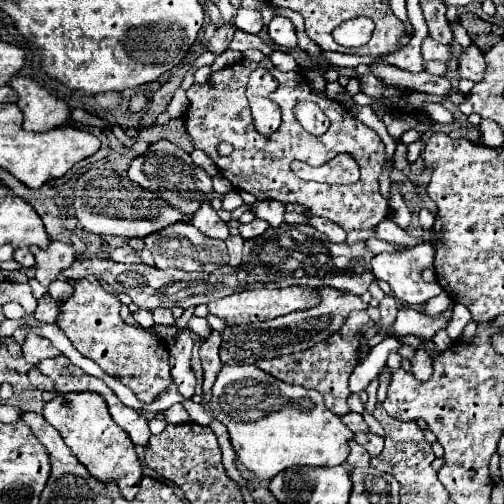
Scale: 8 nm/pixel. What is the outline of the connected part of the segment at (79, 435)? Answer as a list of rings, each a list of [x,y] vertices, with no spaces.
[[[67,393],[57,395],[53,401],[45,403],[43,417],[49,421],[63,437],[65,445],[73,451],[73,455],[87,467],[87,471],[103,481],[115,481],[121,489],[121,493],[127,499],[133,499],[137,495],[137,481],[143,477],[141,473],[141,461],[135,453],[135,445],[131,443],[129,435],[113,423],[107,403],[101,399],[101,395],[95,393]]]

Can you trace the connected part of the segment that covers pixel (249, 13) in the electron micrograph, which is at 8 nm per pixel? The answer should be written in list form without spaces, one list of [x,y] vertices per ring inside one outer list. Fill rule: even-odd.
[[[239,7],[237,15],[233,19],[233,25],[241,31],[247,31],[247,33],[259,33],[263,29],[263,19],[261,19],[259,11]]]

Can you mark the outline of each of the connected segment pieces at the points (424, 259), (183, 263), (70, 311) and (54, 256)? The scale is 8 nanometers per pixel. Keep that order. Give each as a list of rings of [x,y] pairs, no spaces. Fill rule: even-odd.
[[[430,242],[417,245],[413,249],[405,249],[405,251],[395,251],[395,253],[379,253],[371,259],[371,269],[373,269],[373,275],[377,279],[383,279],[391,285],[393,289],[393,295],[409,305],[413,303],[425,303],[429,301],[431,297],[439,295],[443,289],[439,287],[437,281],[433,283],[427,283],[423,281],[421,277],[421,271],[425,268],[433,268],[435,257],[435,248]]]
[[[179,221],[173,223],[171,227],[165,227],[153,235],[147,235],[143,239],[145,249],[153,253],[155,267],[163,269],[163,259],[167,259],[167,265],[173,269],[183,269],[183,271],[207,271],[211,273],[213,267],[219,267],[217,263],[209,263],[209,259],[227,259],[225,257],[225,243],[219,239],[211,239],[203,235],[191,221]]]
[[[95,277],[79,279],[74,285],[73,295],[59,305],[61,315],[57,325],[69,337],[73,347],[87,359],[93,359],[107,375],[119,379],[129,387],[139,401],[153,403],[167,387],[173,385],[169,351],[163,343],[147,335],[141,327],[131,327],[119,317],[119,299],[115,299]]]
[[[51,241],[47,249],[39,249],[39,247],[29,247],[31,253],[35,255],[37,261],[37,281],[43,287],[49,287],[49,283],[59,275],[59,271],[67,269],[73,261],[75,261],[75,251],[61,243],[61,241]]]

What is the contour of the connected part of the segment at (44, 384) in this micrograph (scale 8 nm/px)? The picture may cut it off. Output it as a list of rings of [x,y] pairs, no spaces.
[[[31,367],[31,369],[27,371],[27,377],[29,377],[29,381],[31,381],[37,389],[41,389],[41,391],[55,391],[53,381],[51,381],[49,377],[45,377],[37,367]]]

